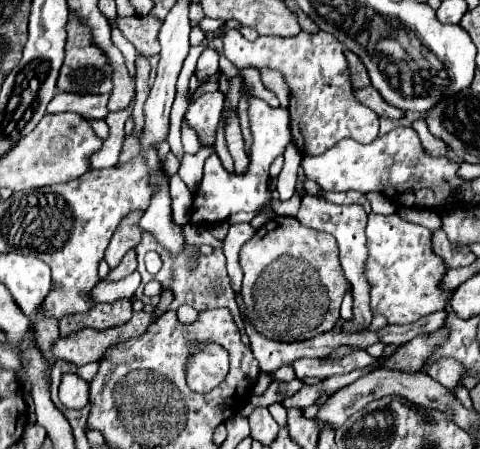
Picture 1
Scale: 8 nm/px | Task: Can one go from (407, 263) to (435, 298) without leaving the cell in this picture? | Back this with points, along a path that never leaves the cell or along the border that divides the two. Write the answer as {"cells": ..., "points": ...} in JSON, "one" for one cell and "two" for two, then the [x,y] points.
{"cells":"one","points":[[413,299],[430,299]]}

